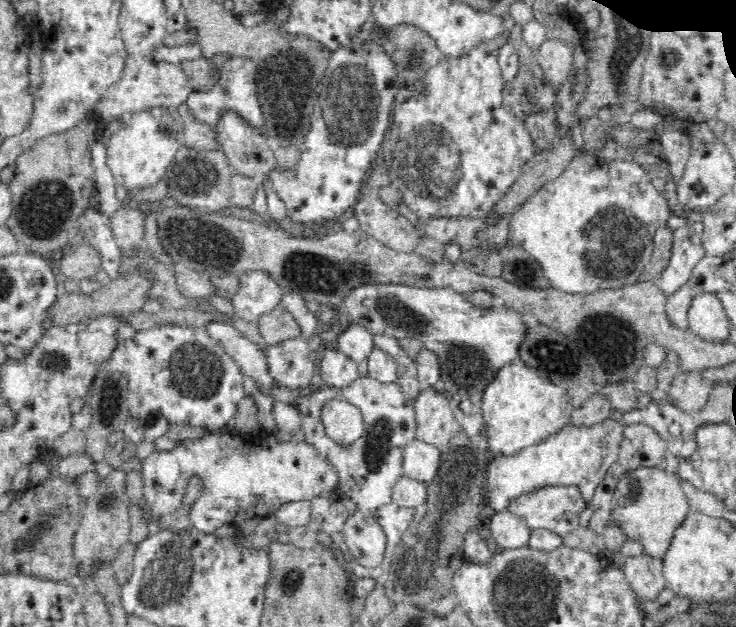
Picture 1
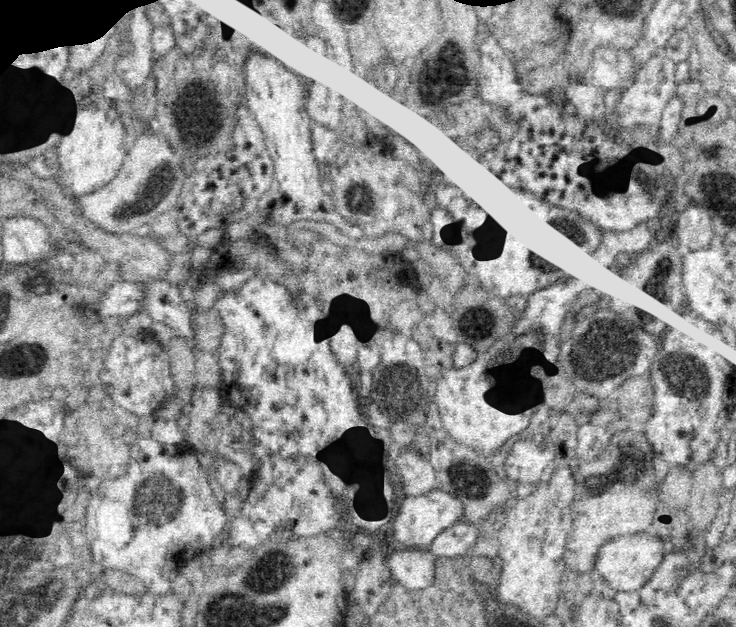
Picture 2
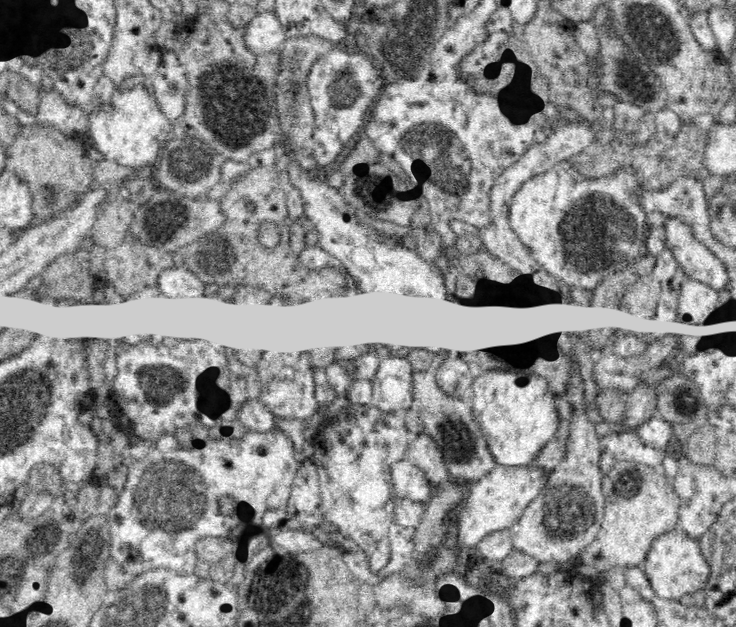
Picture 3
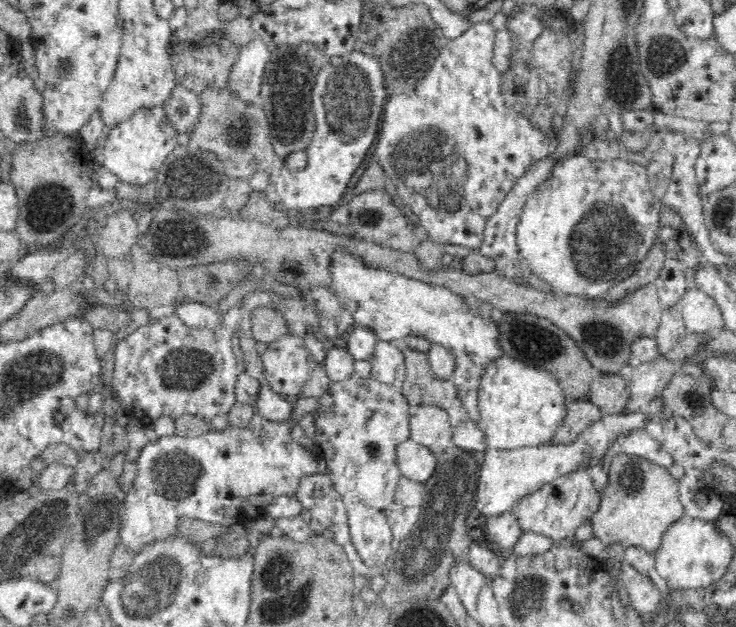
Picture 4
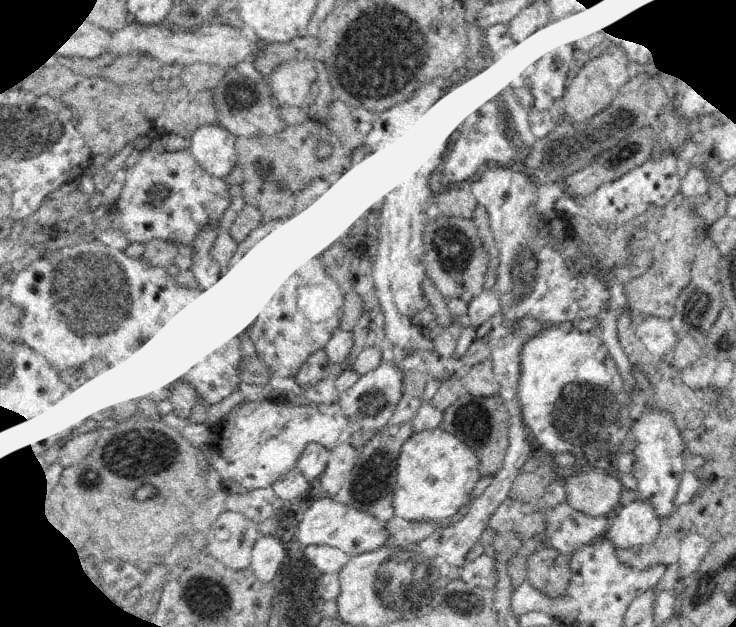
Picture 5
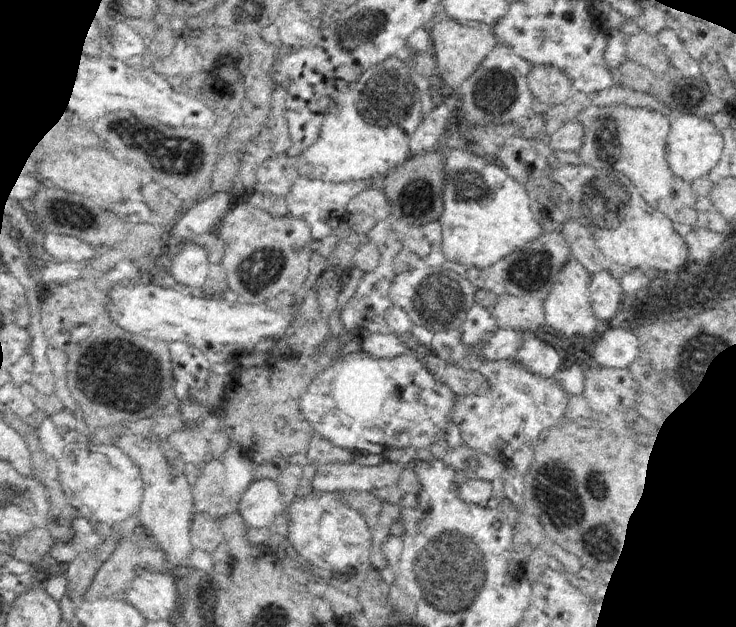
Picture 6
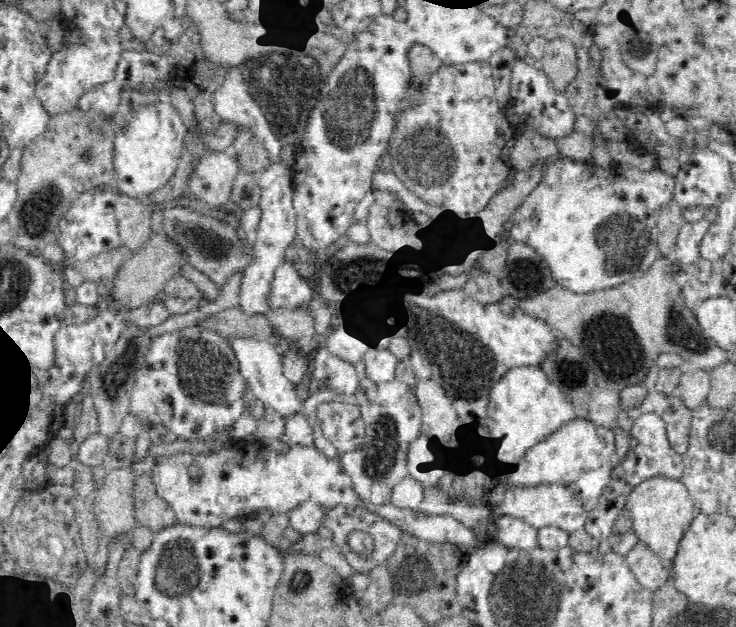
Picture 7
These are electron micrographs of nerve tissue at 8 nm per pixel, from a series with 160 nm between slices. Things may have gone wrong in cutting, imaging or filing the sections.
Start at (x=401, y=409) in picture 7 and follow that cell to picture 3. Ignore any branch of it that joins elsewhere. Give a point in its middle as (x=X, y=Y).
(x=354, y=455)

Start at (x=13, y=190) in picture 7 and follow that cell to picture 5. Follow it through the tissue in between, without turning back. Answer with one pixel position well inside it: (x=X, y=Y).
(x=151, y=2)

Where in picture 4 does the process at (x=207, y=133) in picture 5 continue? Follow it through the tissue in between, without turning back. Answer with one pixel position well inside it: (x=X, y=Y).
(x=196, y=314)

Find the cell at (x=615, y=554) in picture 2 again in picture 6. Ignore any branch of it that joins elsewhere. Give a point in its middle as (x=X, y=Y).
(x=694, y=147)

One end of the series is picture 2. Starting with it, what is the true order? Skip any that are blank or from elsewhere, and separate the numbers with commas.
2, 6, 5, 3, 4, 1, 7

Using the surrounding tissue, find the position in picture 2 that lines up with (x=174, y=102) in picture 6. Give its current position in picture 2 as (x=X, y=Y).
(x=496, y=40)

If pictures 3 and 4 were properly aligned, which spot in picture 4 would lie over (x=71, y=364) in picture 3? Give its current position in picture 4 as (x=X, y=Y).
(x=72, y=348)

